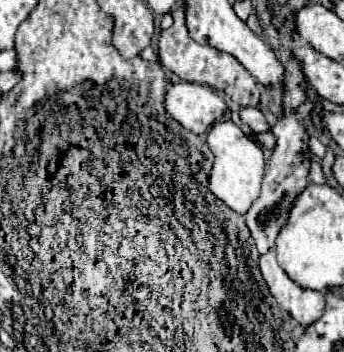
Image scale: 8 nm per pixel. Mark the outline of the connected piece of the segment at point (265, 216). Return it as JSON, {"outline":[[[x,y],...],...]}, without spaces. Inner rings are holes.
{"outline":[[[308,87],[308,95],[310,95],[310,99],[304,105],[300,105],[294,115],[286,115],[286,119],[280,119],[270,129],[274,133],[274,137],[276,137],[276,149],[272,151],[272,159],[270,159],[268,169],[264,173],[260,197],[244,213],[246,225],[248,225],[250,235],[256,241],[256,247],[258,247],[260,253],[266,253],[268,249],[274,247],[274,239],[276,239],[282,223],[286,223],[286,215],[288,215],[288,211],[290,211],[290,207],[294,203],[294,197],[308,185],[308,165],[310,165],[310,159],[304,153],[304,149],[308,151],[308,145],[306,145],[308,131],[304,127],[304,117],[314,107],[314,99],[312,99],[314,91],[310,87]]]}

